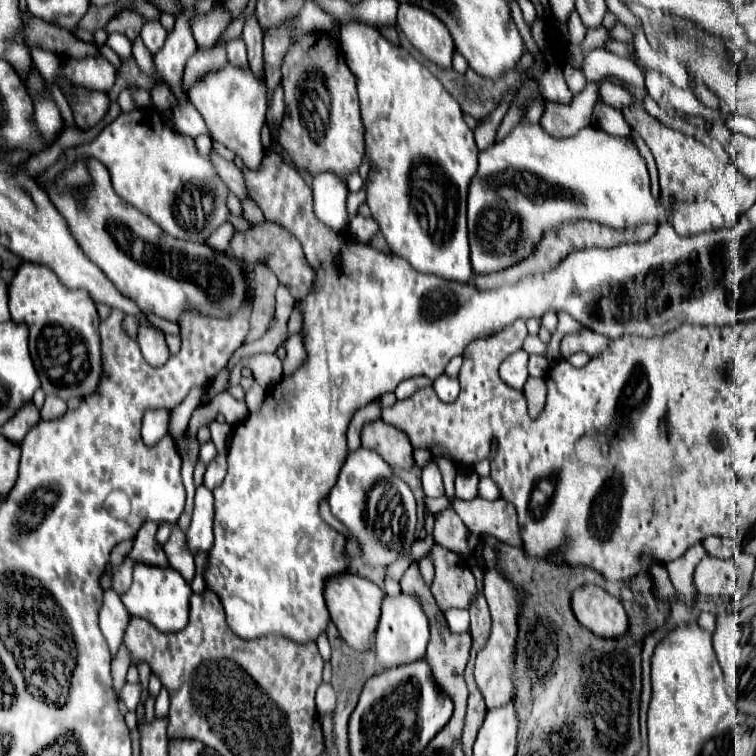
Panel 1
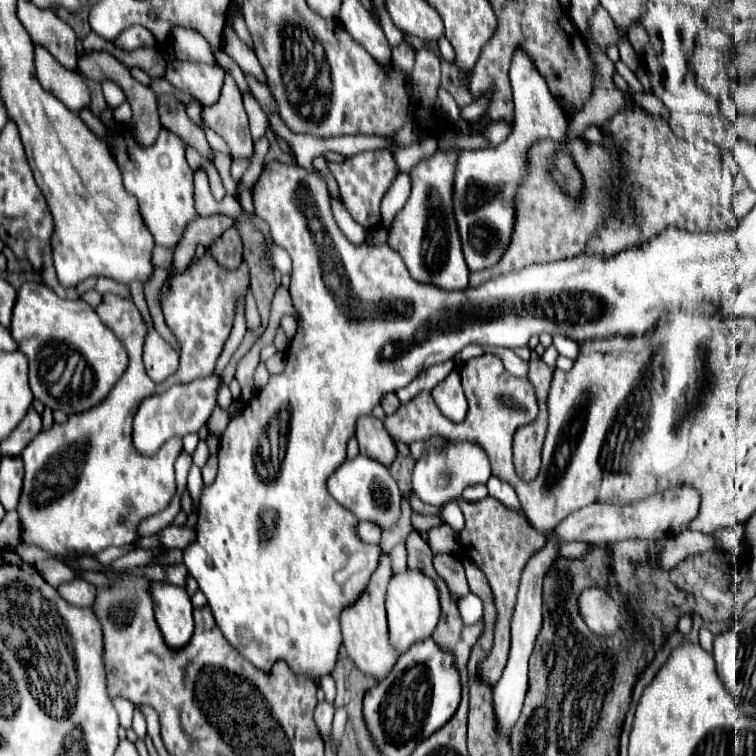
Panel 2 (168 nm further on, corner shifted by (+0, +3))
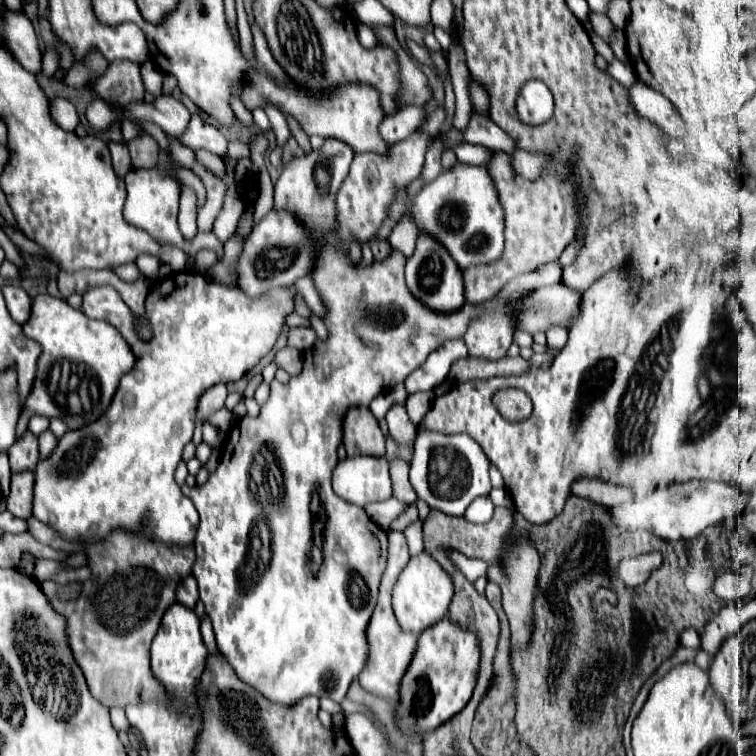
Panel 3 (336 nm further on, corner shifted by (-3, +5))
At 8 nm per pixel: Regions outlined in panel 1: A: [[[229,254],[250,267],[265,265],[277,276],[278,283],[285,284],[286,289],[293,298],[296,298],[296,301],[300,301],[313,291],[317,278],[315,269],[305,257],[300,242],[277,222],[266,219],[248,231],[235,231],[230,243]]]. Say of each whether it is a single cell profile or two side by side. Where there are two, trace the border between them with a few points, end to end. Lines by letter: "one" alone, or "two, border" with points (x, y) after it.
A: one

